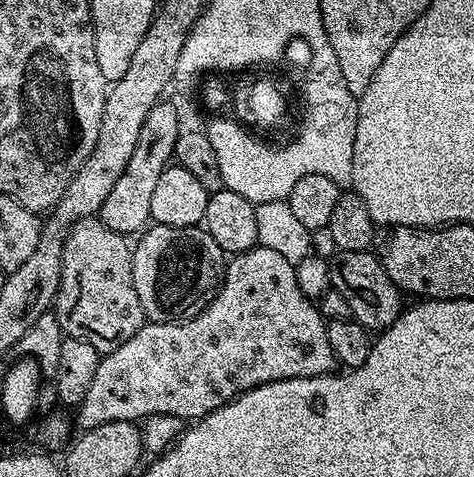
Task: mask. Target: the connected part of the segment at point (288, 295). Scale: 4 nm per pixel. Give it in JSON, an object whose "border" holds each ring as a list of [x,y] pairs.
{"border":[[[255,246],[247,252],[237,253],[227,263],[225,273],[222,278],[221,287],[215,292],[210,304],[199,316],[193,316],[191,320],[183,320],[180,324],[143,324],[124,346],[116,350],[105,353],[99,359],[96,366],[96,378],[92,378],[92,386],[88,386],[88,394],[84,394],[82,403],[77,405],[79,429],[95,428],[104,426],[104,422],[116,422],[117,420],[132,420],[141,422],[146,417],[159,412],[160,414],[176,414],[184,422],[201,420],[210,412],[215,412],[220,406],[224,406],[237,396],[242,396],[248,390],[259,388],[265,384],[271,384],[277,380],[291,380],[292,378],[312,378],[313,376],[329,376],[335,371],[336,361],[332,354],[332,345],[328,342],[327,321],[319,312],[319,305],[309,296],[305,296],[296,282],[294,265],[288,262],[288,258],[283,258],[272,250]]]}

